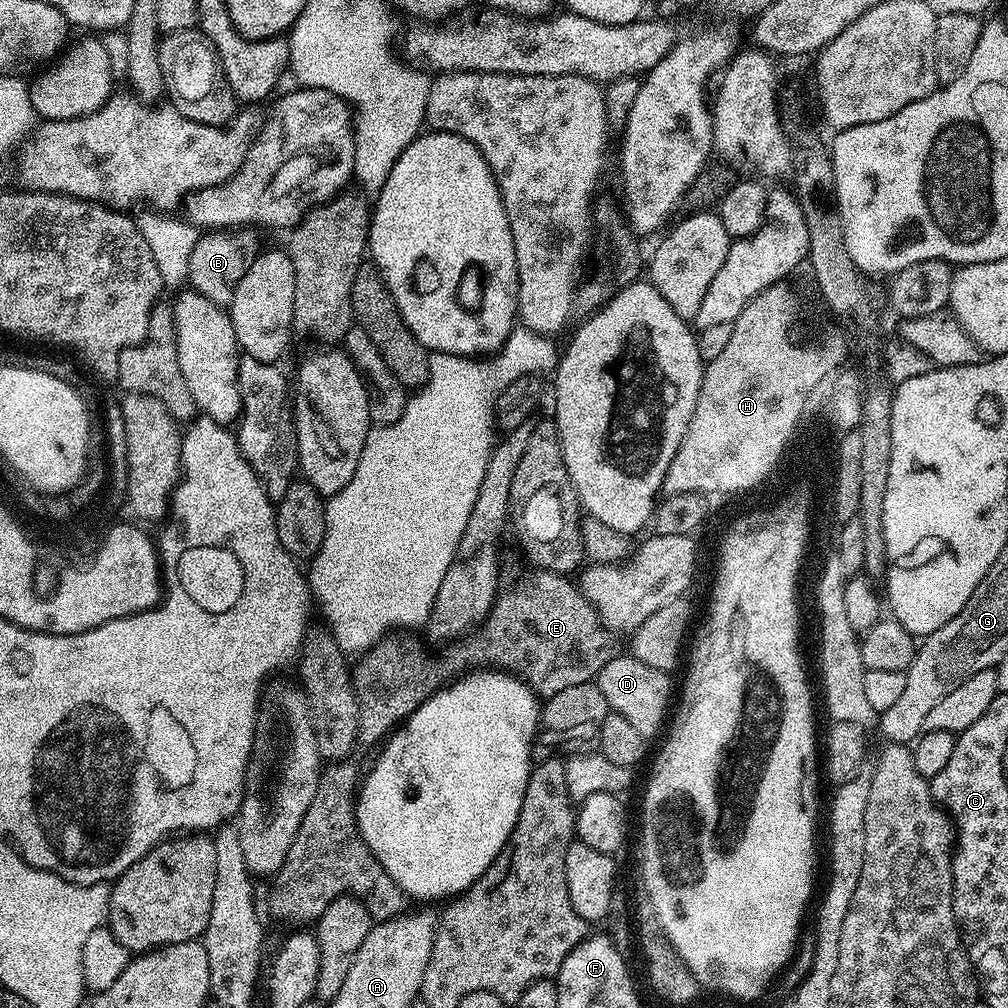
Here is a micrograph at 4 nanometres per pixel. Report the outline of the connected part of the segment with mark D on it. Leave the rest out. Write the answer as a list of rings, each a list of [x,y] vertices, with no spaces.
[[[617,654],[602,666],[596,675],[595,683],[602,690],[602,698],[606,698],[609,709],[626,718],[638,734],[652,738],[665,727],[664,715],[668,712],[668,679],[669,673],[654,670],[654,666],[646,666],[646,662],[638,662],[631,654]]]

